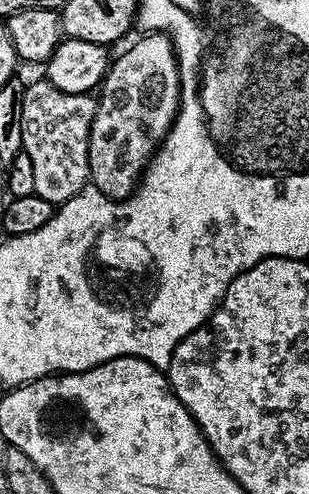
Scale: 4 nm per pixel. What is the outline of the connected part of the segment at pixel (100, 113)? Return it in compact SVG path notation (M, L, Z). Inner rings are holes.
M145 32L120 58L113 60L98 86L96 114L88 144L88 176L98 191L115 201L125 201L136 188L158 144L174 123L180 101L180 62L166 33Z

